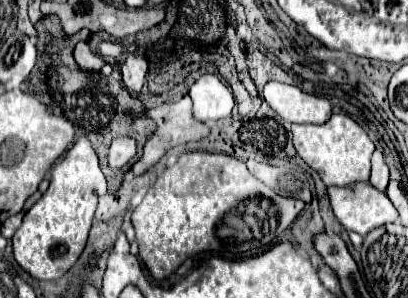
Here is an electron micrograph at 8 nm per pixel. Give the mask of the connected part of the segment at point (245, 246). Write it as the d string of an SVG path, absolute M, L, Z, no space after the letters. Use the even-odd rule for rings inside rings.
M193 151L181 155L175 165L157 177L131 219L139 241L139 257L155 279L165 279L195 253L223 251L229 255L227 259L245 259L253 251L261 255L295 221L303 207L303 201L281 197L255 179L243 161L225 153ZM251 227L259 227L263 235L255 237Z

